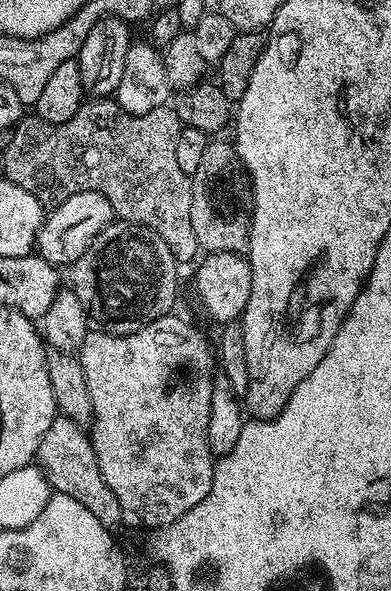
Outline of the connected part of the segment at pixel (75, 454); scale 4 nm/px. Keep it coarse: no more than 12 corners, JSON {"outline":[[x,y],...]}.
{"outline":[[55,415],[36,460],[55,493],[122,524],[89,435]]}

